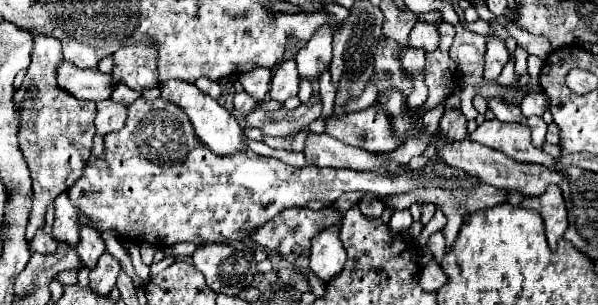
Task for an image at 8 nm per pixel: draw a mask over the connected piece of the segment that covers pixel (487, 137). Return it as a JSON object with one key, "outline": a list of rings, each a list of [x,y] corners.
{"outline":[[[497,118],[485,120],[473,134],[469,134],[469,140],[499,150],[517,162],[535,162],[545,166],[555,164],[549,154],[531,144],[531,130],[525,124],[507,124]]]}

